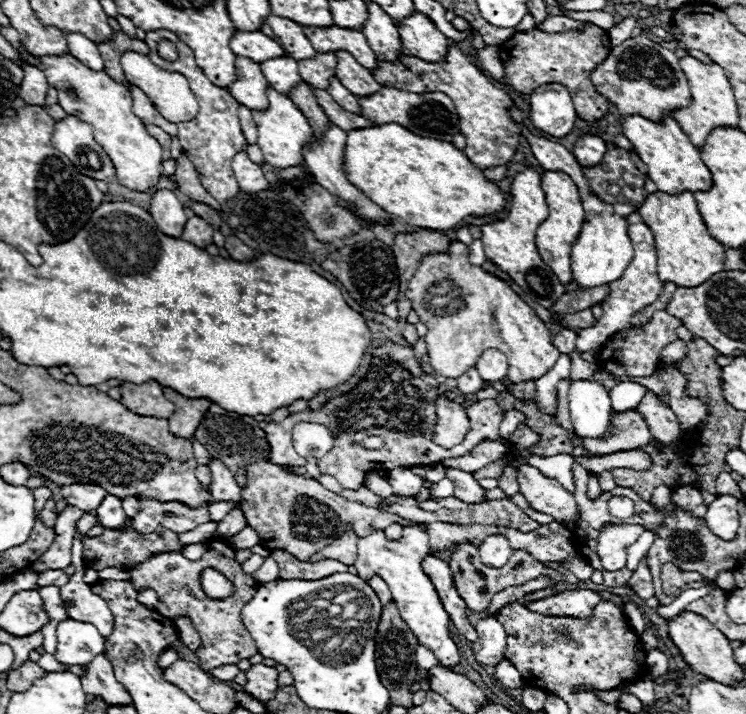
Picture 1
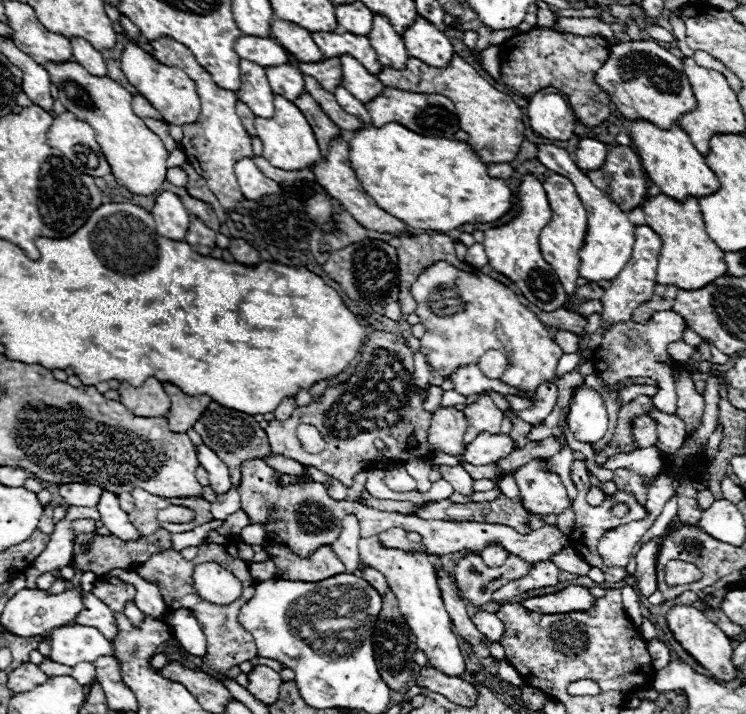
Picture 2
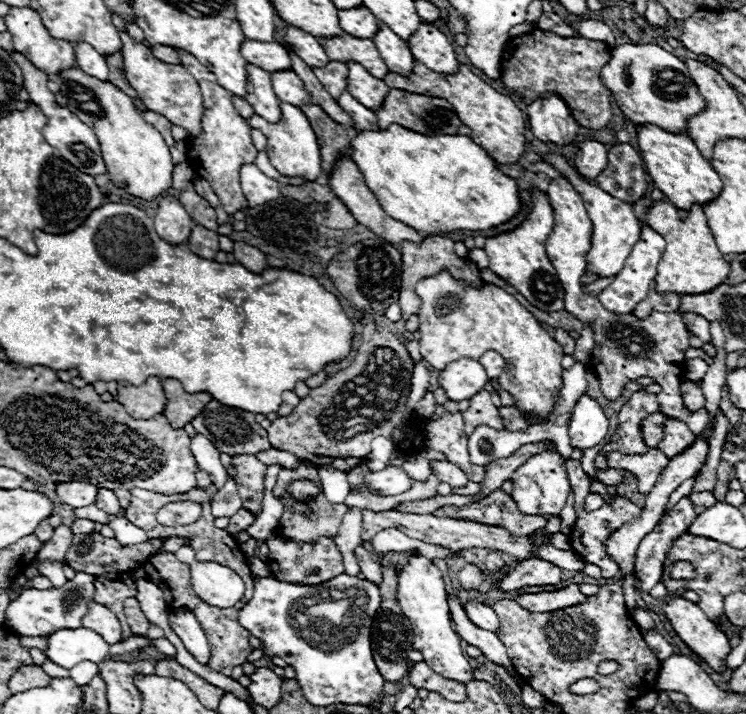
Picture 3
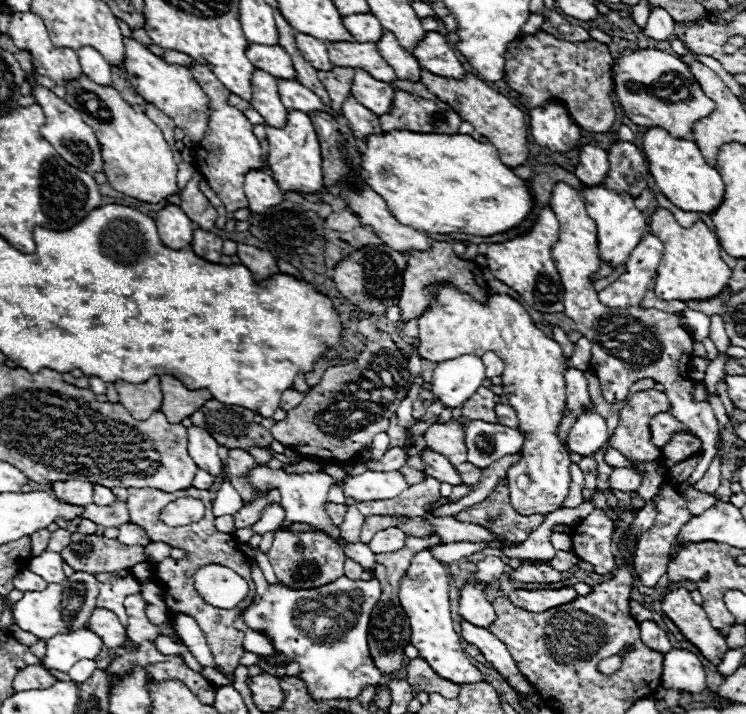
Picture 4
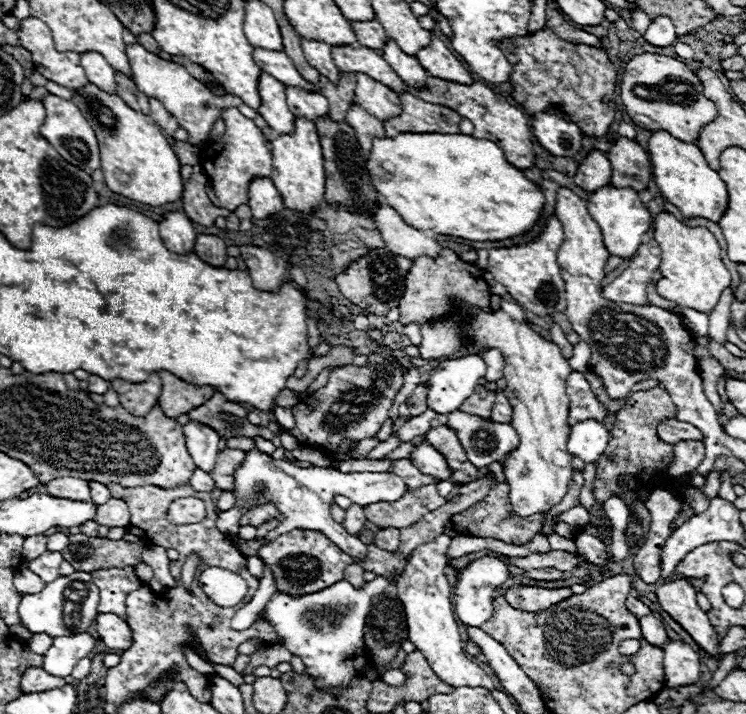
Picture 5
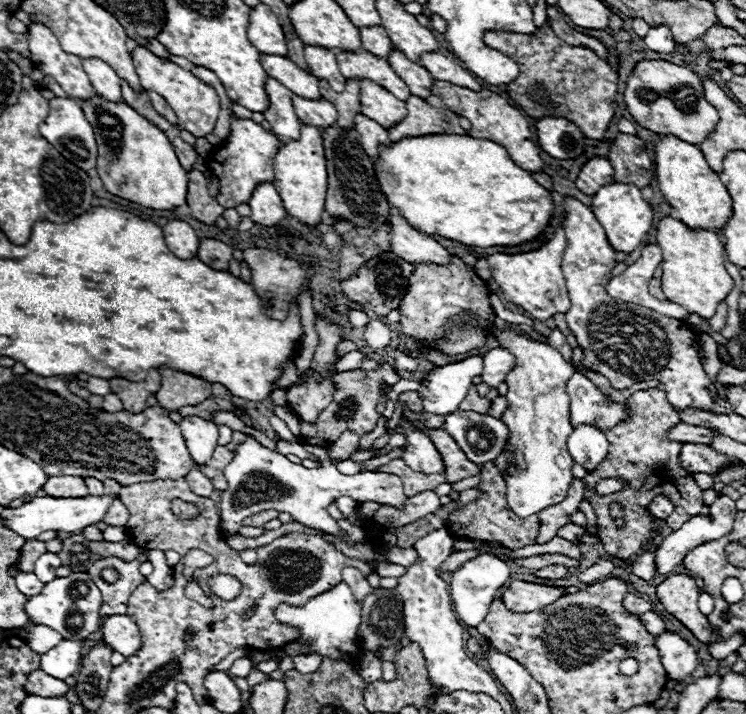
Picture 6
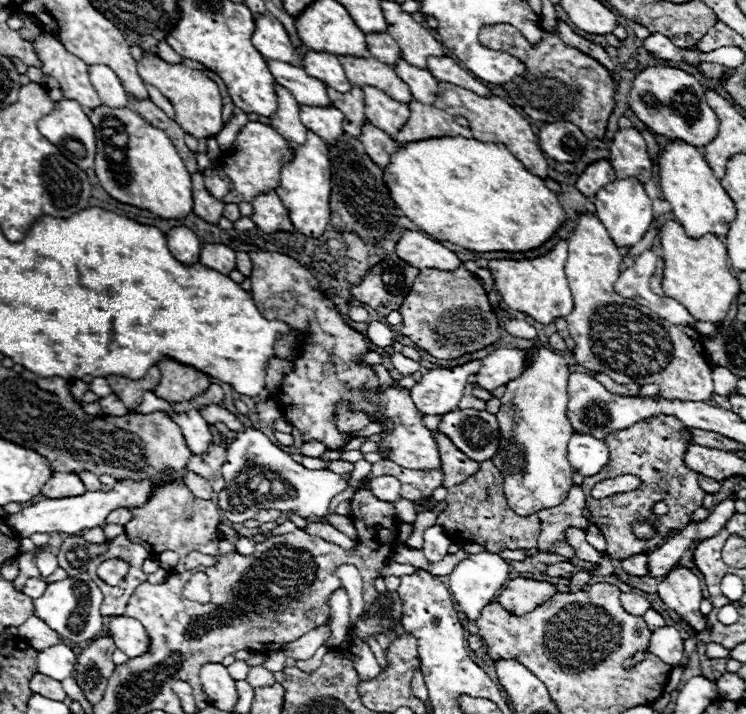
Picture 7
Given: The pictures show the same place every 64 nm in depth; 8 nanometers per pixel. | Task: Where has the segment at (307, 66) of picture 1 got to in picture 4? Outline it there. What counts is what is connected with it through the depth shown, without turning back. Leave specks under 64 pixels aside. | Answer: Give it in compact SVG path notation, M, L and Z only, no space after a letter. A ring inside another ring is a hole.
M334 66L332 70L318 72L320 82L324 84L326 92L330 94L332 100L332 108L336 112L342 110L342 102L346 100L346 96L350 96L350 86L352 86L352 78L354 78L354 70L352 68L340 68Z

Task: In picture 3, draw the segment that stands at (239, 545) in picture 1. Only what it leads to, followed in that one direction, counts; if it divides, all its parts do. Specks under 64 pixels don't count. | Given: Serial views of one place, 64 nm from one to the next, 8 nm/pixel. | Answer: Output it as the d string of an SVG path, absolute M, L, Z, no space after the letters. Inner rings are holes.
M272 466L270 472L268 472L268 478L266 478L266 492L264 492L264 506L262 506L262 512L260 516L256 518L256 524L250 524L250 528L246 530L246 534L258 542L264 542L272 536L276 524L278 524L278 518L282 516L284 512L284 506L280 504L280 500L276 500L272 496L272 488L276 484L276 474L280 472L280 466Z

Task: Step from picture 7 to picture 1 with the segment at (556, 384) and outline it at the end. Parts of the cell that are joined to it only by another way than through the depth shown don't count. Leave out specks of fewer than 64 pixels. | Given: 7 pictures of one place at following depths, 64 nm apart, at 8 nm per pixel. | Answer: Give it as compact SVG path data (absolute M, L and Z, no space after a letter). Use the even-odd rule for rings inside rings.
M452 240L448 246L448 252L432 252L420 260L416 274L408 282L406 298L412 302L414 312L420 316L420 322L428 326L428 334L424 336L428 344L428 358L430 366L436 370L436 374L442 374L446 378L458 378L464 370L475 366L478 356L486 348L498 348L508 356L507 378L512 382L522 380L538 380L544 376L554 362L560 358L560 352L552 346L550 330L546 324L538 318L538 314L520 300L520 296L498 276L482 270L480 266L470 264L468 260L468 246ZM532 466L518 468L520 494L534 506L534 510L552 516L556 522L568 522L568 528L578 526L578 506L574 496L552 478L540 474Z

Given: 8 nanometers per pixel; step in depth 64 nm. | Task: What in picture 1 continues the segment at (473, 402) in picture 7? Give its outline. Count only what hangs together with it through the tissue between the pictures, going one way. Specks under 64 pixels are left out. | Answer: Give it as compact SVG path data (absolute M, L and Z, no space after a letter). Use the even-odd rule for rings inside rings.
M386 342L382 346L370 348L372 366L366 380L350 394L332 398L322 410L304 410L296 416L288 416L282 422L270 422L264 432L270 442L270 462L302 466L302 456L292 448L292 428L298 422L318 422L336 432L336 448L318 460L322 474L336 476L340 486L348 490L358 490L364 486L368 472L390 472L392 468L412 468L414 464L430 466L444 458L456 458L468 454L480 440L500 440L498 426L504 418L504 410L494 400L480 400L467 408L471 428L462 444L452 450L440 448L432 442L432 382L434 376L422 374L412 348ZM378 434L386 438L386 450L366 450L362 448L362 438Z

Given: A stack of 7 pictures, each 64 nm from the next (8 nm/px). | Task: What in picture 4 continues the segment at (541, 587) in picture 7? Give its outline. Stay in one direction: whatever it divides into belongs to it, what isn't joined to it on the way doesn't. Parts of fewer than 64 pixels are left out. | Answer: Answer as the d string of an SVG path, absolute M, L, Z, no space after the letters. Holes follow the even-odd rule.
M566 586L560 590L512 590L508 598L528 610L528 612L544 612L550 608L556 608L560 604L568 604L570 600L576 600L578 594L574 586Z

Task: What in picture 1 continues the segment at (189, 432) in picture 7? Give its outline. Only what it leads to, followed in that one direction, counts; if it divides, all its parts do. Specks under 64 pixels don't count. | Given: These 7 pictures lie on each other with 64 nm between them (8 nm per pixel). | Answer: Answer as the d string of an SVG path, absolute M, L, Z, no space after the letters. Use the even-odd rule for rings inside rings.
M214 460L210 464L212 470L212 484L208 486L214 502L242 502L242 488L236 484L234 476L230 474L230 470L220 462Z

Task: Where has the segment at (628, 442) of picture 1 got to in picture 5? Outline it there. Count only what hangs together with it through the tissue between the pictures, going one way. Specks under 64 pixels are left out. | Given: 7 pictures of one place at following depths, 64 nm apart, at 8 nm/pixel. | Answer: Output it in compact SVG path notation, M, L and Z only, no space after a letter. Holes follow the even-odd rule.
M662 420L656 430L658 438L666 444L674 444L678 440L702 440L702 432L698 428L680 420Z

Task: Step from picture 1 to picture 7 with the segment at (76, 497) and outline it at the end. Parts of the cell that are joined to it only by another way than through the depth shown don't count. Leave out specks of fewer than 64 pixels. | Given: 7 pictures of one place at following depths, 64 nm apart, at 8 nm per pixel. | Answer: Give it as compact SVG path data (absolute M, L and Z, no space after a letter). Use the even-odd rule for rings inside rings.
M56 472L50 476L48 484L42 488L44 498L58 498L58 496L82 496L86 492L86 486L80 482L76 474L64 474Z

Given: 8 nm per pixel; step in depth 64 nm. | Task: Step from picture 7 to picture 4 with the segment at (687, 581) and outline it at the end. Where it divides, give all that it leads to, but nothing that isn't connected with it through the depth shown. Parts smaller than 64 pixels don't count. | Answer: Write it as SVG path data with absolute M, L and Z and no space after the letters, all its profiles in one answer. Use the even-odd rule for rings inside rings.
M684 588L668 590L662 598L662 610L684 634L684 638L704 654L708 662L712 662L714 666L720 664L724 652L730 650L726 638L720 630L716 630L710 624L704 608L692 600L688 590Z

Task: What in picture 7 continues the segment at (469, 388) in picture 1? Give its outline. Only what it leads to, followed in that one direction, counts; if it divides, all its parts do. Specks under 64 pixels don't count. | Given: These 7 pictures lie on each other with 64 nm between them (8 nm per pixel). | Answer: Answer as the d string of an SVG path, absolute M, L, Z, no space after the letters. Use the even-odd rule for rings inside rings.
M470 360L454 368L436 368L424 374L410 396L422 414L446 414L458 408L468 378L480 370L480 360Z

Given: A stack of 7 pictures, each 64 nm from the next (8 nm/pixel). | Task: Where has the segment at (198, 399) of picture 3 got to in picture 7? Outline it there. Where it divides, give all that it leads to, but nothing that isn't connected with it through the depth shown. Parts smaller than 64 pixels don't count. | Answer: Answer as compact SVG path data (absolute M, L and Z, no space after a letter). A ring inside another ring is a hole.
M162 360L158 368L162 372L162 380L154 388L154 394L166 402L192 400L192 396L198 396L210 386L210 378L206 374L174 360Z

